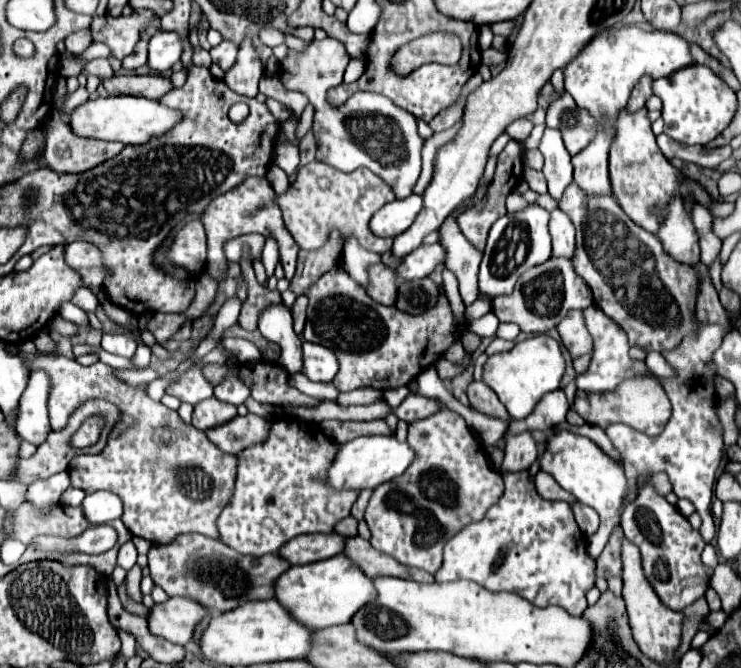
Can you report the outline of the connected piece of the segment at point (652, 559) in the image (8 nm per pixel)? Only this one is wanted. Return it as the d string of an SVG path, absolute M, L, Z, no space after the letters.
M649 475L637 477L637 497L625 507L625 513L621 515L621 529L625 537L639 547L645 577L667 607L681 611L685 605L705 595L705 589L709 587L707 581L711 577L711 569L699 559L705 541L677 511L677 507L669 505L665 497L657 493Z

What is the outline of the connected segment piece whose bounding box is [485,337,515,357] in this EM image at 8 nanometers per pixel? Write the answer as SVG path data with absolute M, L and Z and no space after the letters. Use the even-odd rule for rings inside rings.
M495 337L493 341L491 341L491 345L485 349L485 353L491 357L491 355L497 355L497 353L505 353L505 351L509 351L509 349L513 349L513 341L505 341L505 339L499 339L499 337Z

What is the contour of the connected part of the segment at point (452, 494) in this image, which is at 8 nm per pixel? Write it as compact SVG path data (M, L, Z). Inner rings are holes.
M443 409L427 419L409 423L409 445L417 453L417 461L397 479L387 481L373 489L369 505L365 509L365 521L371 531L371 545L383 551L407 567L417 567L427 573L435 573L441 567L443 547L463 527L481 521L487 509L499 501L499 473L487 465L481 443L475 439L465 419L449 409Z

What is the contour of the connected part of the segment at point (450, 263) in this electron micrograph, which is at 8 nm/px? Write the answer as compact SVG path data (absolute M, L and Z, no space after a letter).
M459 211L449 215L445 219L445 225L441 225L439 243L445 245L445 251L447 251L445 267L455 273L455 277L459 281L461 299L463 299L465 307L469 307L477 299L477 293L479 293L477 269L481 263L481 251L473 249L469 239L459 231L457 221L455 221L457 215L459 215Z

